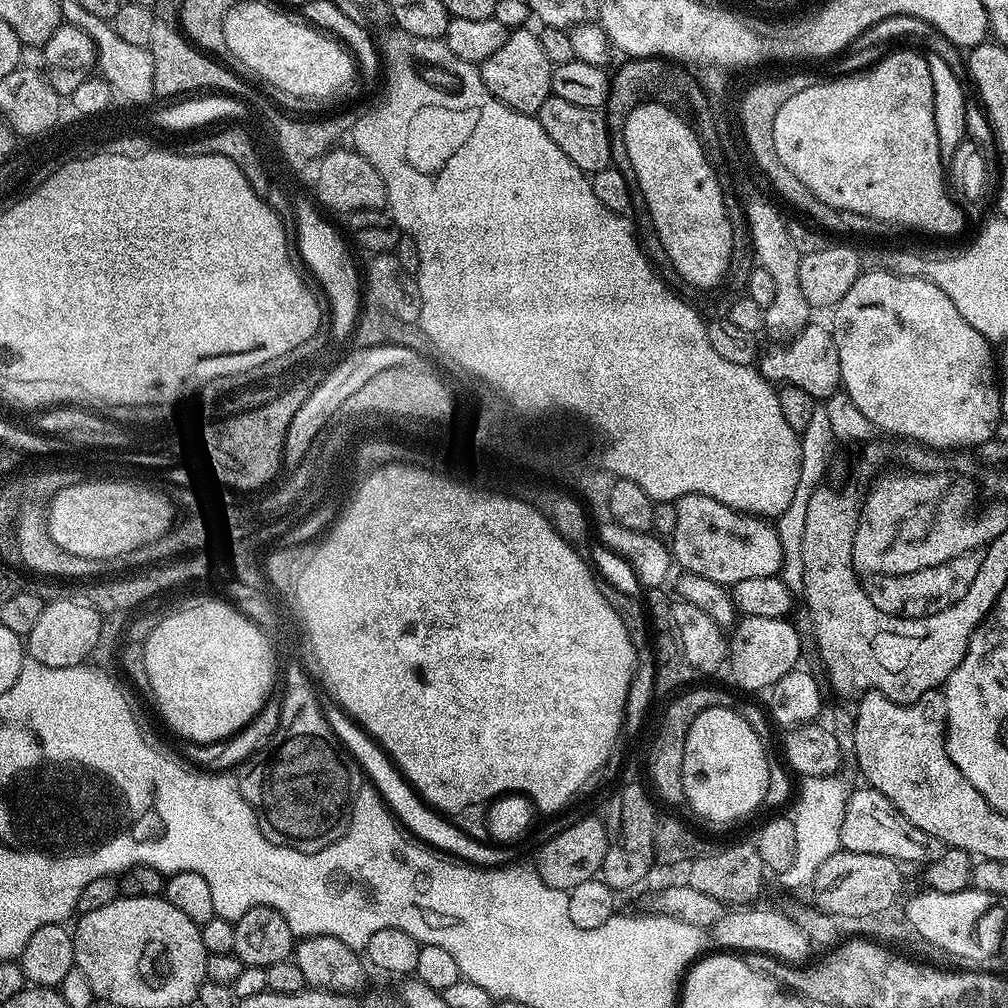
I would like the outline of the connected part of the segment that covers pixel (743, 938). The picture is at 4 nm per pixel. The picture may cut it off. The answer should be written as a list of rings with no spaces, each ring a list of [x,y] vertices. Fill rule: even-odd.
[[[736,906],[726,910],[722,918],[718,918],[718,922],[711,926],[711,943],[713,940],[720,947],[717,949],[727,950],[732,954],[759,954],[777,962],[793,966],[803,965],[809,959],[808,951],[813,951],[812,941],[808,940],[787,913],[780,913],[774,908],[760,907]]]

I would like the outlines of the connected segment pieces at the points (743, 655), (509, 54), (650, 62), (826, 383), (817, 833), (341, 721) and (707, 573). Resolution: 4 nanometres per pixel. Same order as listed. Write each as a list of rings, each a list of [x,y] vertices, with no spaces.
[[[740,616],[730,635],[727,637],[728,658],[727,671],[732,671],[732,680],[744,692],[760,692],[768,690],[784,674],[795,669],[800,660],[800,636],[788,618],[758,618],[757,616]]]
[[[525,26],[509,31],[506,42],[502,42],[502,47],[494,50],[494,54],[490,54],[490,58],[483,60],[478,67],[482,82],[486,82],[486,90],[490,90],[490,94],[494,94],[494,98],[498,98],[503,104],[510,106],[510,110],[521,112],[527,116],[536,116],[542,102],[546,102],[546,98],[552,95],[550,78],[554,65],[550,62],[550,58],[546,58],[546,53],[542,50],[539,35],[535,31],[531,32],[530,29],[531,27]]]
[[[628,58],[623,61],[617,72],[613,71],[608,86],[608,103],[606,105],[606,119],[608,122],[608,137],[610,138],[611,167],[617,168],[626,177],[631,177],[632,168],[628,164],[628,155],[624,145],[624,127],[630,110],[648,101],[666,105],[680,106],[688,96],[688,76],[683,67],[677,68],[671,80],[656,80],[660,74],[661,61],[656,58]]]
[[[819,322],[805,326],[802,334],[798,334],[795,339],[789,341],[787,346],[776,346],[773,352],[768,352],[765,356],[763,353],[758,370],[767,380],[779,382],[781,385],[799,386],[818,402],[826,401],[842,388],[838,346],[834,342],[831,331],[825,325],[823,328]]]
[[[840,774],[829,776],[806,776],[799,781],[800,793],[796,796],[796,813],[791,813],[794,822],[796,853],[794,866],[790,870],[779,873],[778,880],[784,888],[800,888],[811,885],[812,875],[830,858],[830,854],[841,851],[840,831],[842,818],[846,814],[846,802],[850,795],[850,787]]]
[[[329,704],[323,705],[324,716],[330,722],[330,726],[334,730],[334,734],[344,747],[348,749],[356,758],[357,764],[366,773],[370,779],[371,787],[375,788],[383,798],[384,803],[396,815],[396,819],[412,833],[416,839],[428,845],[429,848],[435,848],[441,853],[447,854],[449,857],[455,858],[460,862],[467,862],[473,866],[507,866],[513,863],[513,849],[508,846],[481,847],[472,843],[472,840],[465,839],[457,832],[456,828],[448,828],[448,824],[444,824],[444,820],[436,820],[436,816],[432,816],[432,812],[428,812],[424,808],[420,808],[420,804],[416,804],[416,796],[412,796],[412,792],[408,792],[408,788],[404,788],[404,784],[400,784],[400,780],[396,780],[396,772],[392,772],[392,768],[388,768],[388,764],[384,764],[384,756],[380,756],[380,752],[376,752],[376,748],[372,748],[372,744],[368,744],[368,740],[364,740],[364,736],[360,736],[360,732],[356,732],[356,728],[352,728],[352,724],[340,716],[340,712],[336,712],[336,708],[331,708]]]
[[[686,494],[674,503],[678,510],[678,522],[670,538],[670,551],[673,561],[679,567],[681,564],[684,572],[710,578],[710,582],[718,582],[725,586],[737,584],[745,578],[766,578],[779,573],[780,562],[783,559],[782,548],[779,546],[775,527],[767,519],[749,516],[746,512],[736,512],[714,498],[706,498],[706,494]]]

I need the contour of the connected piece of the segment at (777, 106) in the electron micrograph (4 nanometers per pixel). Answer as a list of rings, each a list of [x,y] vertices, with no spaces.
[[[804,77],[786,80],[784,83],[777,78],[771,78],[767,85],[752,92],[748,98],[748,104],[743,107],[744,118],[740,123],[741,127],[748,129],[748,133],[744,135],[748,145],[748,155],[751,162],[753,161],[760,167],[761,174],[772,183],[773,190],[786,203],[793,204],[798,211],[805,212],[812,220],[817,220],[816,224],[821,229],[827,230],[829,233],[840,232],[843,228],[848,232],[868,232],[874,228],[874,221],[853,212],[845,212],[842,215],[836,208],[831,208],[829,204],[822,202],[809,188],[802,186],[802,181],[791,170],[786,170],[786,162],[782,162],[782,158],[778,158],[778,150],[774,150],[774,118],[778,114],[778,110],[782,110],[782,102],[786,102],[786,98],[794,98],[794,94],[798,94],[798,90],[806,90],[810,85],[810,80],[804,79]]]

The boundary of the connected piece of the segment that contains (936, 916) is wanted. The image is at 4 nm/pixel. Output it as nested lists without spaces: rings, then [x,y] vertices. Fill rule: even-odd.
[[[971,886],[958,890],[957,892],[939,892],[938,890],[920,890],[917,896],[912,896],[908,900],[908,905],[902,908],[902,913],[907,920],[907,927],[913,928],[922,939],[928,944],[933,944],[940,952],[945,952],[948,956],[957,956],[960,960],[976,960],[979,956],[988,956],[991,952],[996,952],[1000,948],[1000,931],[1004,928],[1004,912],[999,908],[998,898],[994,894],[986,894],[986,890],[978,890]]]

